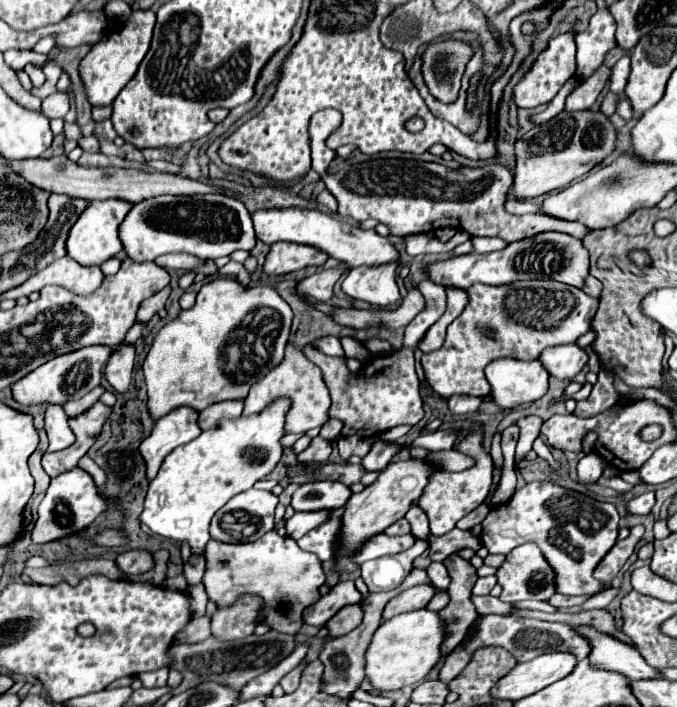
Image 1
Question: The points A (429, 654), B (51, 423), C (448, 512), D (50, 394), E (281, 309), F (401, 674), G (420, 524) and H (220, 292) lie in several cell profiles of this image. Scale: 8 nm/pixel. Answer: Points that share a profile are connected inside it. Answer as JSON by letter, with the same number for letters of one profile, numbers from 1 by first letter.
{"A":1,"B":2,"C":3,"D":4,"E":5,"F":1,"G":6,"H":5}

